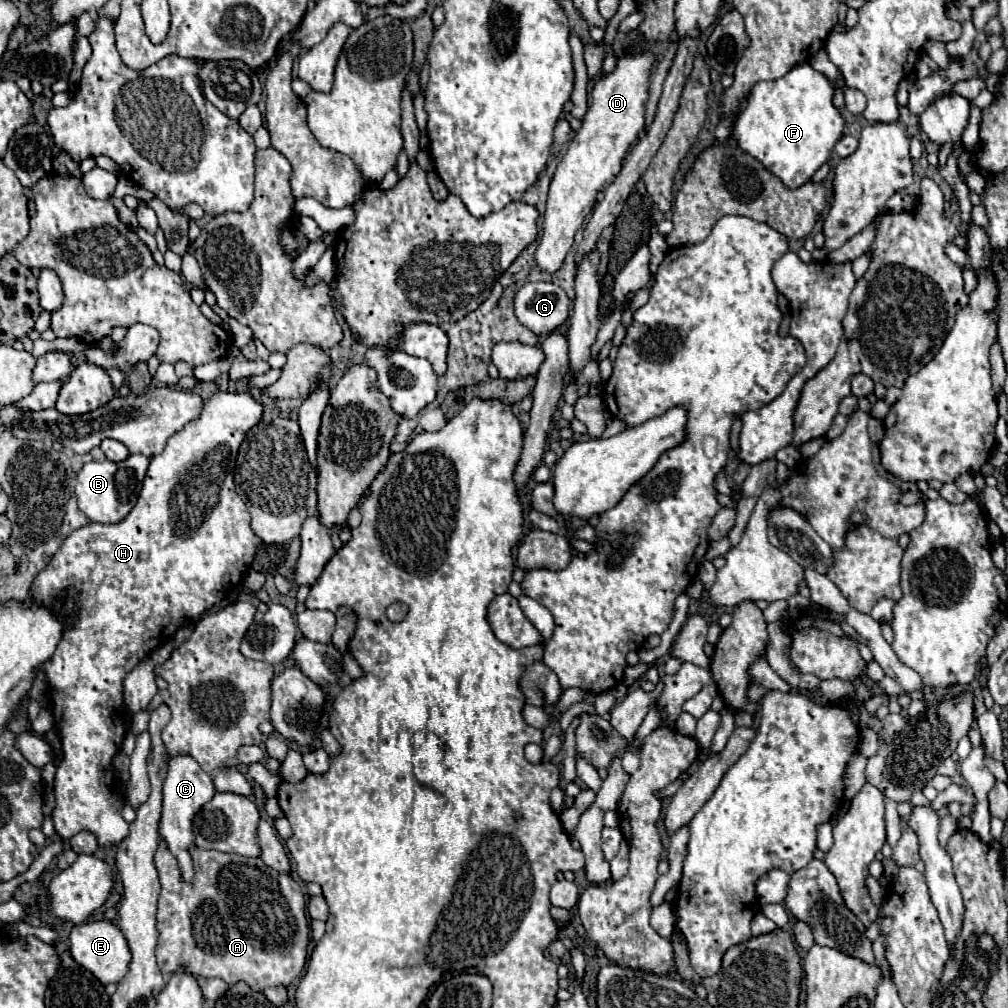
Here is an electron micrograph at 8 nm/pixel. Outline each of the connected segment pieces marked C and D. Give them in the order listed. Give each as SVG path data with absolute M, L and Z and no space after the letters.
M170 755L168 759L168 773L164 779L164 801L162 801L162 819L160 819L160 837L168 843L170 851L176 855L180 863L182 877L190 881L194 877L192 859L188 855L188 849L194 845L194 833L192 833L192 817L196 811L208 803L214 797L216 789L212 783L212 777L200 769L200 765L188 755Z
M642 53L636 57L622 55L616 63L612 75L602 75L592 89L592 105L582 119L580 131L576 131L574 139L566 155L560 159L554 177L550 181L546 211L542 221L542 235L536 241L534 261L536 267L546 273L556 273L564 257L568 255L576 231L582 227L582 221L596 205L598 189L606 189L616 173L622 167L622 159L644 129L644 103L648 99L650 71L654 65L652 53Z

